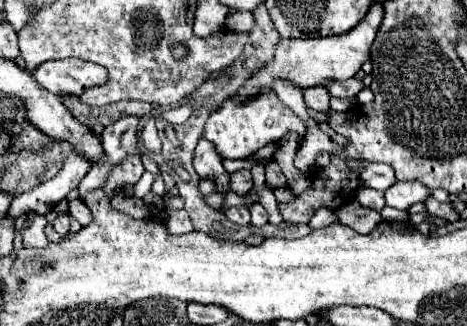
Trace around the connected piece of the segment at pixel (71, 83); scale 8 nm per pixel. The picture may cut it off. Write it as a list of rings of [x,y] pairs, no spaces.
[[[81,59],[45,61],[29,73],[47,91],[57,95],[71,93],[77,97],[81,97],[89,87],[97,87],[107,79],[107,71],[103,67]]]

